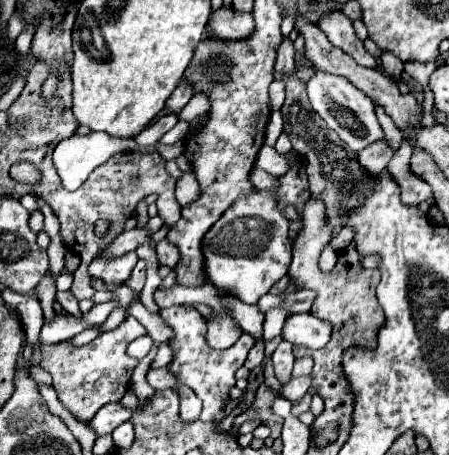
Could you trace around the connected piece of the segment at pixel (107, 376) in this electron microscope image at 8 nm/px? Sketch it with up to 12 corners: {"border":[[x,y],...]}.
{"border":[[145,326],[41,346],[61,404],[89,422],[129,390]]}

